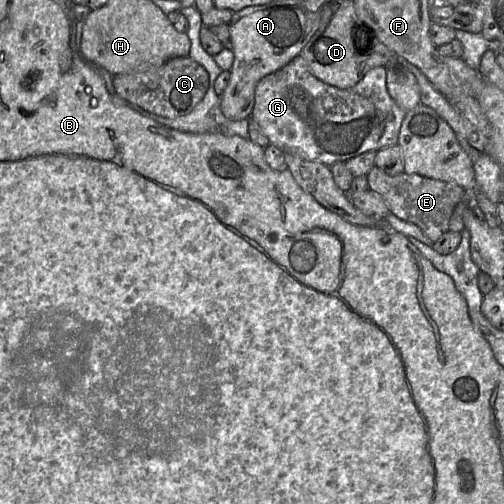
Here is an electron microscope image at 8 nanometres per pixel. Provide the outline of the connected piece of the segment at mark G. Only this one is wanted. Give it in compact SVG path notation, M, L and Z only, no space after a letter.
M298 55L283 68L265 76L258 82L255 88L255 102L250 115L250 119L252 119L259 126L263 134L269 139L269 142L277 148L281 149L283 152L296 153L304 159L320 162L327 165L328 167L332 166L336 162L346 162L347 160L364 152L371 150L378 151L385 147L397 145L398 143L401 124L407 112L401 109L389 95L386 86L386 74L386 67L374 67L367 71L362 79L352 88L339 89L317 79L309 70L305 60L300 55Z

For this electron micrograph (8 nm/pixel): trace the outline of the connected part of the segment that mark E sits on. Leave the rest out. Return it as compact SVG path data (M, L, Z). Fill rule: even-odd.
M373 167L366 175L368 189L377 192L385 201L389 211L399 219L417 225L431 242L449 231L449 220L457 204L466 200L468 193L461 186L440 180L404 172L389 176Z

